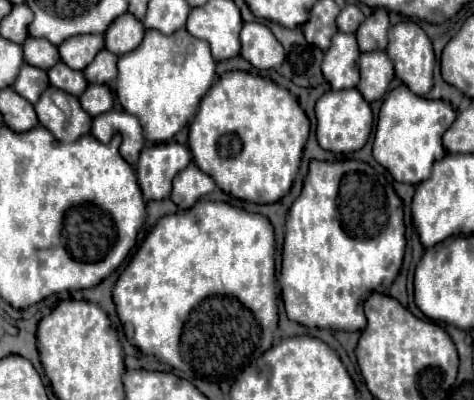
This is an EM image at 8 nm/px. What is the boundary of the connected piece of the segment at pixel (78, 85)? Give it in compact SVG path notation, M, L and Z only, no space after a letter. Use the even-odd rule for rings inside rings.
M62 61L58 65L54 65L54 69L48 69L48 79L50 79L50 85L54 85L74 97L80 97L84 93L84 89L88 87L88 81L84 79L84 75L70 69L68 65L62 65Z

